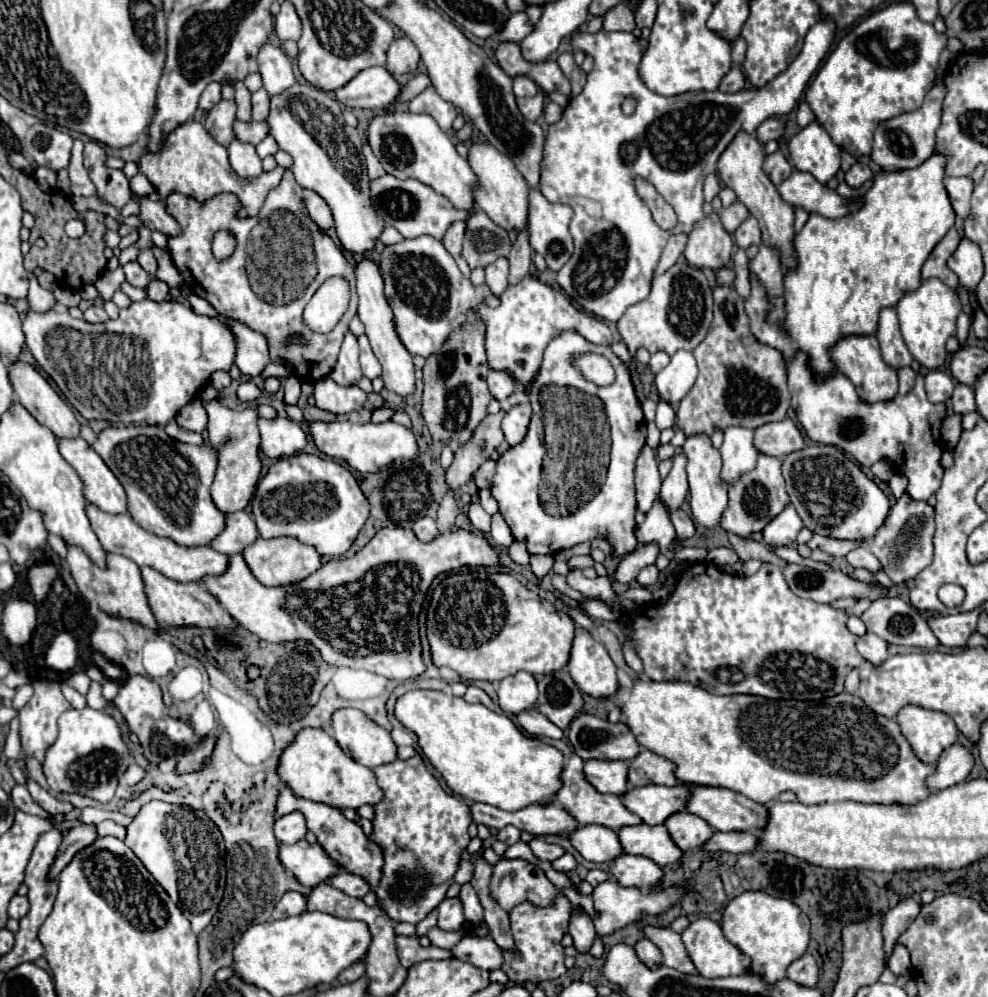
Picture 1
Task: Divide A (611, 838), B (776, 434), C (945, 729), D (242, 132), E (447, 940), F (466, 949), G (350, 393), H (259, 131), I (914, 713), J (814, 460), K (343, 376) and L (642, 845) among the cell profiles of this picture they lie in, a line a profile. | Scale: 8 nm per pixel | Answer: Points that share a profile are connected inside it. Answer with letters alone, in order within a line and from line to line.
A
B
C I
D H
E
F
G
J
K
L

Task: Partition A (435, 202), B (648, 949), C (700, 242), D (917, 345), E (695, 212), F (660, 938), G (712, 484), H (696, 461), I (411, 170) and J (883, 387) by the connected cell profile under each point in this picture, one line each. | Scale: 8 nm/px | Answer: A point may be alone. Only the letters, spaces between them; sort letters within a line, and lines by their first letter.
A
B
C
D
E
F
G H
I
J

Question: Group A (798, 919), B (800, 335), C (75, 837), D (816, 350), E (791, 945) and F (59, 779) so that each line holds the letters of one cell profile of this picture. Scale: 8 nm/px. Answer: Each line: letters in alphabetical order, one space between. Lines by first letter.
A E
B D
C
F

